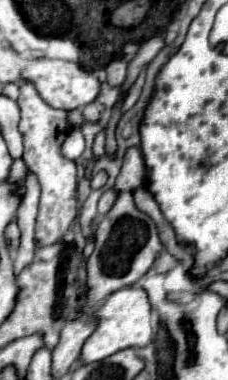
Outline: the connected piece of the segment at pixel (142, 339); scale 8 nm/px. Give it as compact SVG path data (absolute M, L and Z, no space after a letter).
M123 287L115 293L111 293L95 311L97 317L97 329L91 333L91 337L85 341L81 359L83 363L103 361L105 357L127 349L127 347L147 347L153 339L153 313L151 303L147 297L147 291L141 287Z

